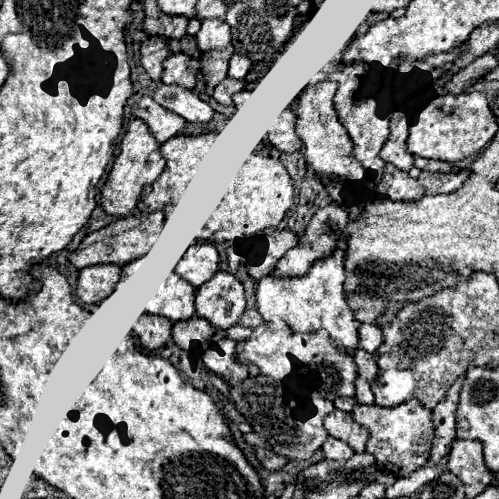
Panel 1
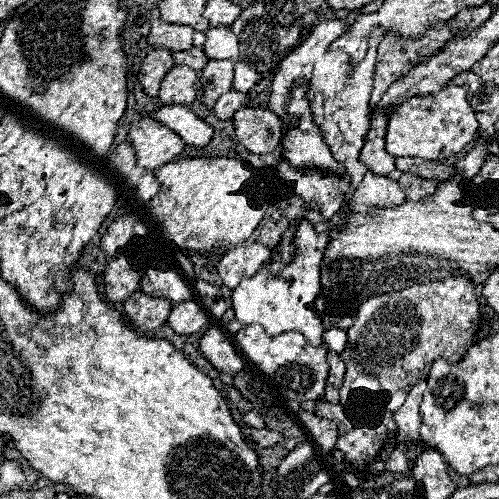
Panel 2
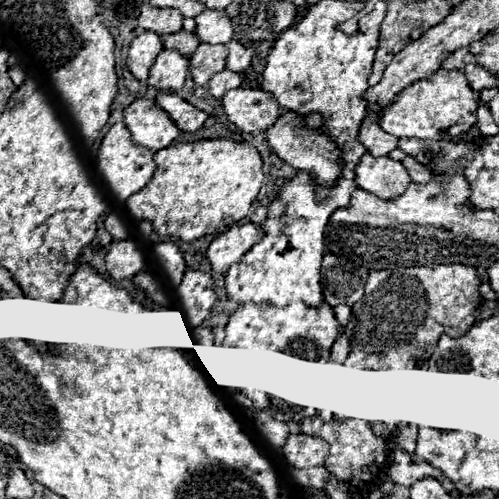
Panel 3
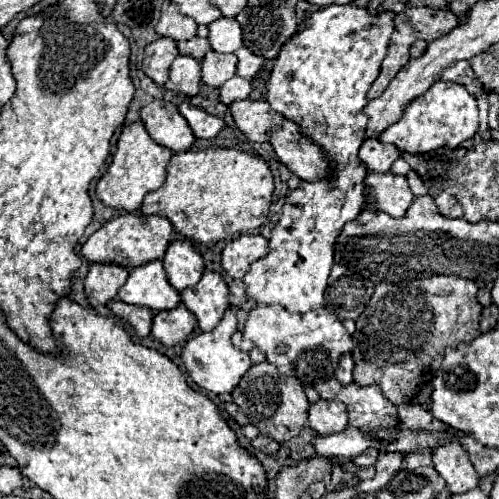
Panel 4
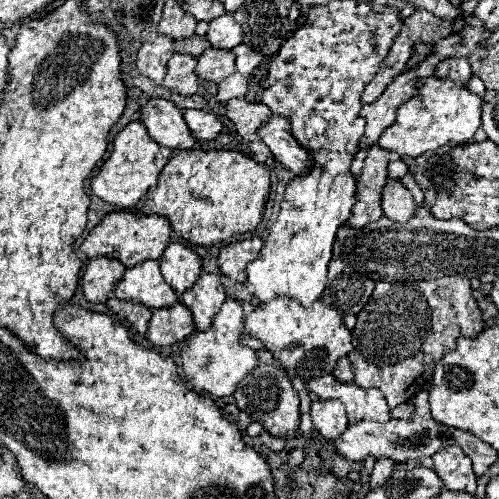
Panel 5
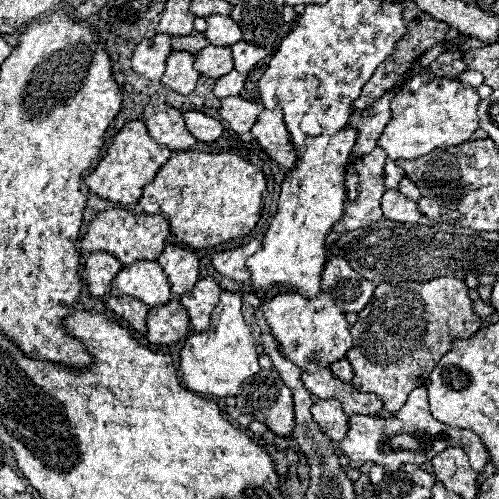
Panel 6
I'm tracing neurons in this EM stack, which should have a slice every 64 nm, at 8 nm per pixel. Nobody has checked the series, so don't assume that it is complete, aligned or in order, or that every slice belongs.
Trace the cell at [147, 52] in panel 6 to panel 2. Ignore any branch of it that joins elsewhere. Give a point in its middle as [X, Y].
[156, 67]

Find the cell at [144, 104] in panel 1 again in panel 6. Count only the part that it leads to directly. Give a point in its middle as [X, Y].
[167, 125]

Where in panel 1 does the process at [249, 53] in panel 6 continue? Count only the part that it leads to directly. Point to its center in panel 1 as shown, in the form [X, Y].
[239, 67]

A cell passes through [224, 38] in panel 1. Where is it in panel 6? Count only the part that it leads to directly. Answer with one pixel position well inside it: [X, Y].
[222, 31]

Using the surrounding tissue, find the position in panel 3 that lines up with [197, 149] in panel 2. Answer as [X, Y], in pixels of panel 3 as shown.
[193, 131]

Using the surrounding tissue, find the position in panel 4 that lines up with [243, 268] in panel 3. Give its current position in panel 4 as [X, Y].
[258, 274]

